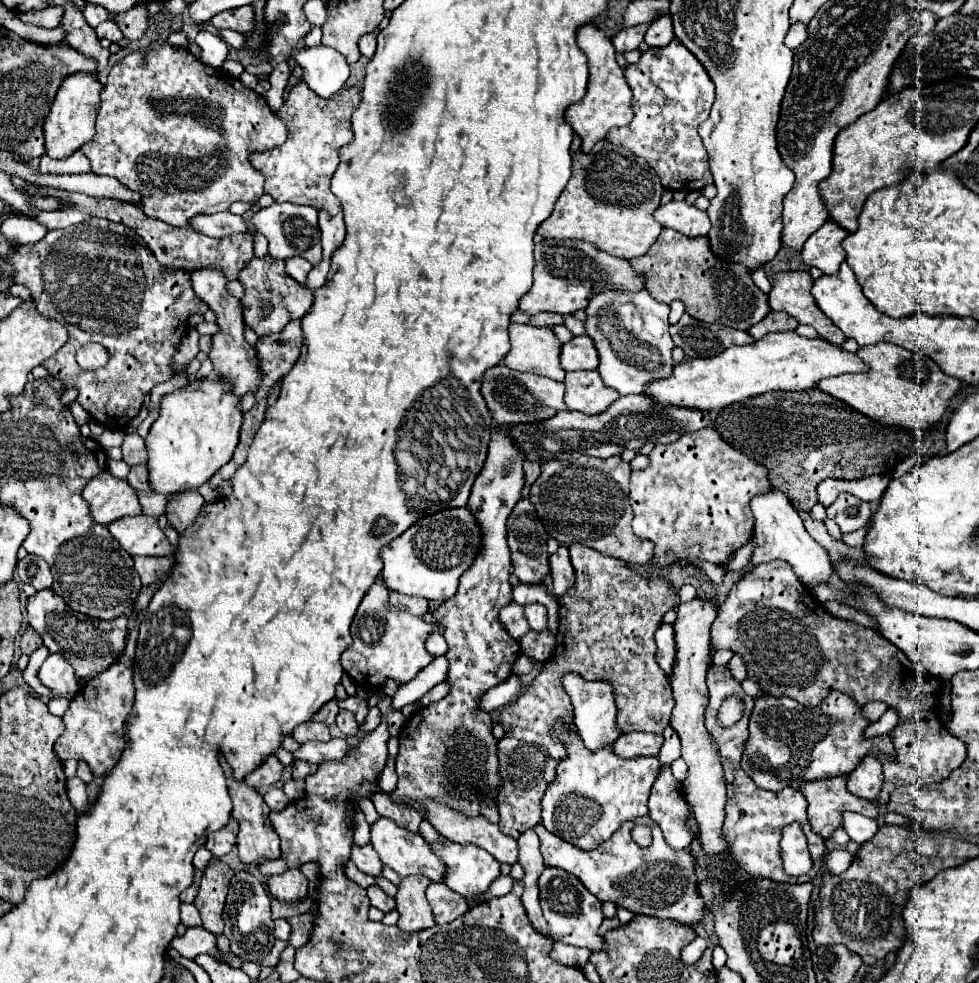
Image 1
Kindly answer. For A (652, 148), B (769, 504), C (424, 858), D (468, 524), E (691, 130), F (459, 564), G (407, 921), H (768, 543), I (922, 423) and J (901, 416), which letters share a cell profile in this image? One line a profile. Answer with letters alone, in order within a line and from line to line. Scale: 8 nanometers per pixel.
A E
B H
C
D F
G
I J

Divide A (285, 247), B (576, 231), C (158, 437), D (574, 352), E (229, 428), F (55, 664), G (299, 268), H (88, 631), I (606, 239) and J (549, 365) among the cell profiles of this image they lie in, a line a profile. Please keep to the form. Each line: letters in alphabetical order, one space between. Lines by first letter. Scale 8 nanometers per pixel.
A
B I
C E
D
F
G
H
J

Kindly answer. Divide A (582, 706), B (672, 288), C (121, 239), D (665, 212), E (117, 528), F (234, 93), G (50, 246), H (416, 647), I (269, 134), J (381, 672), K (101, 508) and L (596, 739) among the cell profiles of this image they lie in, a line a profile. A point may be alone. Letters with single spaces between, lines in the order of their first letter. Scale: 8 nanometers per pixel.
A L
B
C G
D
E
F I
H J
K

